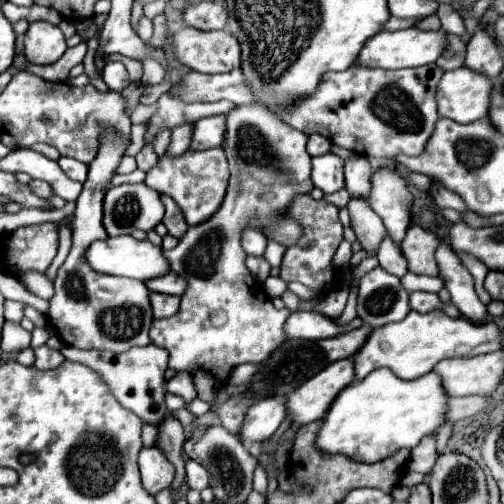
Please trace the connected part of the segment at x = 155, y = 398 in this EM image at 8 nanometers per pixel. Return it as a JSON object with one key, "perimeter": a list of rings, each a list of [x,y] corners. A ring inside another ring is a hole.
{"perimeter":[[[157,345],[147,347],[133,347],[125,353],[109,353],[109,351],[81,351],[73,347],[61,347],[61,353],[69,361],[85,363],[93,371],[97,371],[103,381],[109,385],[109,391],[117,397],[117,401],[139,415],[145,423],[157,425],[157,419],[165,419],[169,415],[165,407],[165,369],[167,369],[167,351]]]}

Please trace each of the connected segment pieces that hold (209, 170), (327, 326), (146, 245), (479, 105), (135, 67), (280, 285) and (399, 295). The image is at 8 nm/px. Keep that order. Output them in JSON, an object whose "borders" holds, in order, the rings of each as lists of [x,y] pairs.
{"borders":[[[[221,147],[215,149],[205,149],[205,151],[187,151],[181,157],[161,157],[159,163],[147,173],[145,183],[169,197],[175,199],[175,203],[183,209],[183,215],[191,227],[205,223],[217,207],[221,207],[227,183],[229,183],[229,169],[227,169],[227,159]]],[[[297,311],[293,315],[289,315],[289,319],[285,321],[285,335],[287,339],[309,339],[309,341],[319,341],[319,339],[329,339],[329,337],[337,337],[341,333],[347,333],[351,329],[361,327],[361,319],[355,317],[347,327],[337,327],[335,319],[323,317],[319,313],[313,311]]],[[[117,235],[117,237],[107,237],[103,241],[93,241],[85,251],[85,259],[93,267],[93,271],[99,271],[103,275],[139,279],[139,281],[147,281],[165,275],[169,271],[169,263],[161,255],[159,247],[155,247],[151,241],[137,241],[131,235]]],[[[469,67],[445,71],[437,85],[439,115],[457,123],[473,123],[489,115],[491,79]]],[[[113,55],[113,57],[109,57],[109,59],[121,59],[121,62],[124,63],[128,71],[129,80],[131,82],[136,82],[141,80],[141,77],[143,75],[142,62],[128,57],[119,57],[119,55]]],[[[267,277],[265,279],[265,291],[271,299],[275,297],[281,297],[281,293],[287,289],[287,285],[281,281],[281,279],[275,279],[275,277]]],[[[375,267],[361,279],[357,295],[357,315],[369,327],[401,321],[409,313],[409,293],[395,275]]]]}

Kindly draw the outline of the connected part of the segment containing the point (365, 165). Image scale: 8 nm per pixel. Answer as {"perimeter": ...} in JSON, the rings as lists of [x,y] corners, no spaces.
{"perimeter":[[[363,155],[345,159],[345,189],[351,197],[369,197],[371,191],[371,165]]]}

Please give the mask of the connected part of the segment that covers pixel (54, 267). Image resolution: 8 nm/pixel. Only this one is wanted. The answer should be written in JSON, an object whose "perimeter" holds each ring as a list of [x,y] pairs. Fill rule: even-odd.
{"perimeter":[[[58,225],[59,229],[59,247],[55,259],[46,270],[45,274],[51,281],[56,277],[59,267],[64,263],[71,249],[71,229],[66,225]]]}

